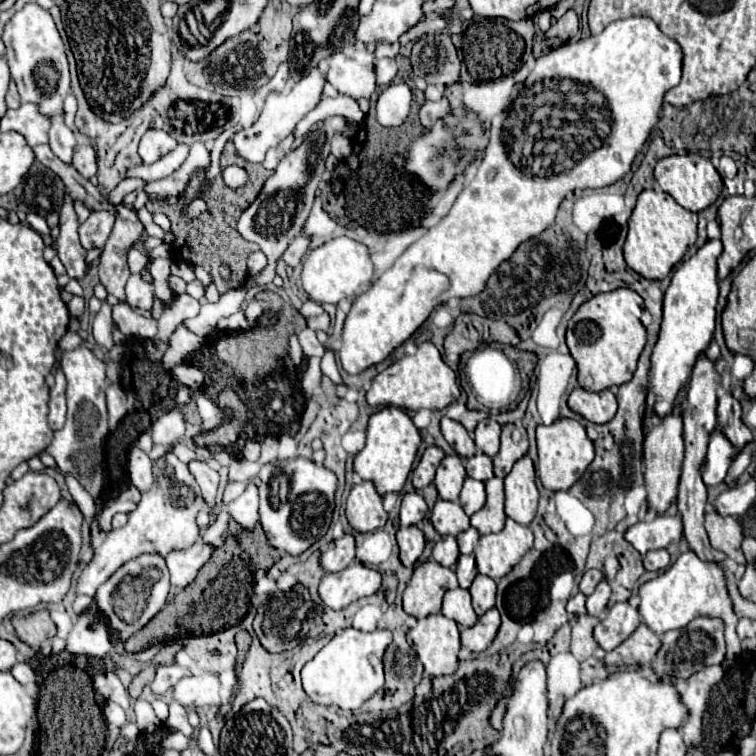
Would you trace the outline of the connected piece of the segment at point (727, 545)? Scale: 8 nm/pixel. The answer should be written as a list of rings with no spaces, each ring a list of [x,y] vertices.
[[[706,508],[706,532],[710,538],[712,548],[722,550],[726,556],[730,556],[738,564],[746,564],[746,558],[740,550],[740,544],[744,540],[742,526],[734,516],[720,516],[716,508]]]

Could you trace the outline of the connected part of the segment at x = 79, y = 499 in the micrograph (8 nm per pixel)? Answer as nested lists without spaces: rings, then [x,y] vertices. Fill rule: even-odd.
[[[68,476],[66,484],[68,484],[68,490],[70,490],[74,502],[76,502],[78,508],[82,510],[86,522],[92,522],[96,512],[95,499],[92,498],[92,496],[90,496],[90,494],[80,486],[80,484],[78,484],[76,478]]]

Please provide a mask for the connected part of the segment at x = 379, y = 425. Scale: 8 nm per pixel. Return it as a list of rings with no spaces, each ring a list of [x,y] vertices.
[[[384,406],[370,416],[366,446],[364,446],[362,452],[356,454],[354,470],[364,480],[372,480],[378,494],[400,492],[408,474],[410,474],[410,470],[412,470],[412,464],[414,464],[420,442],[422,442],[420,430],[414,426],[412,418],[402,408]]]

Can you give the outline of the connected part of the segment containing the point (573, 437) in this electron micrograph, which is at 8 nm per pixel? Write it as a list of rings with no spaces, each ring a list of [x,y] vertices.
[[[558,418],[550,426],[538,426],[536,428],[536,440],[538,440],[538,478],[544,488],[548,490],[568,490],[594,458],[594,444],[586,436],[586,428],[568,418]]]

